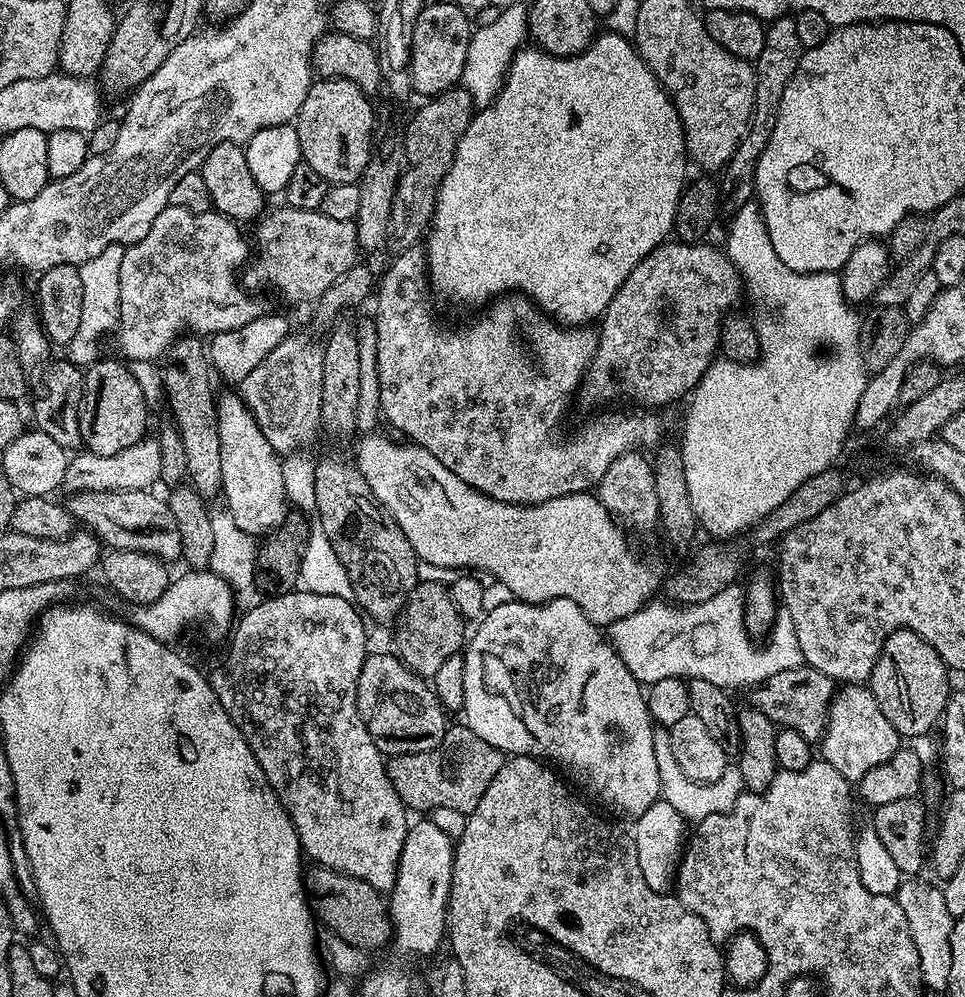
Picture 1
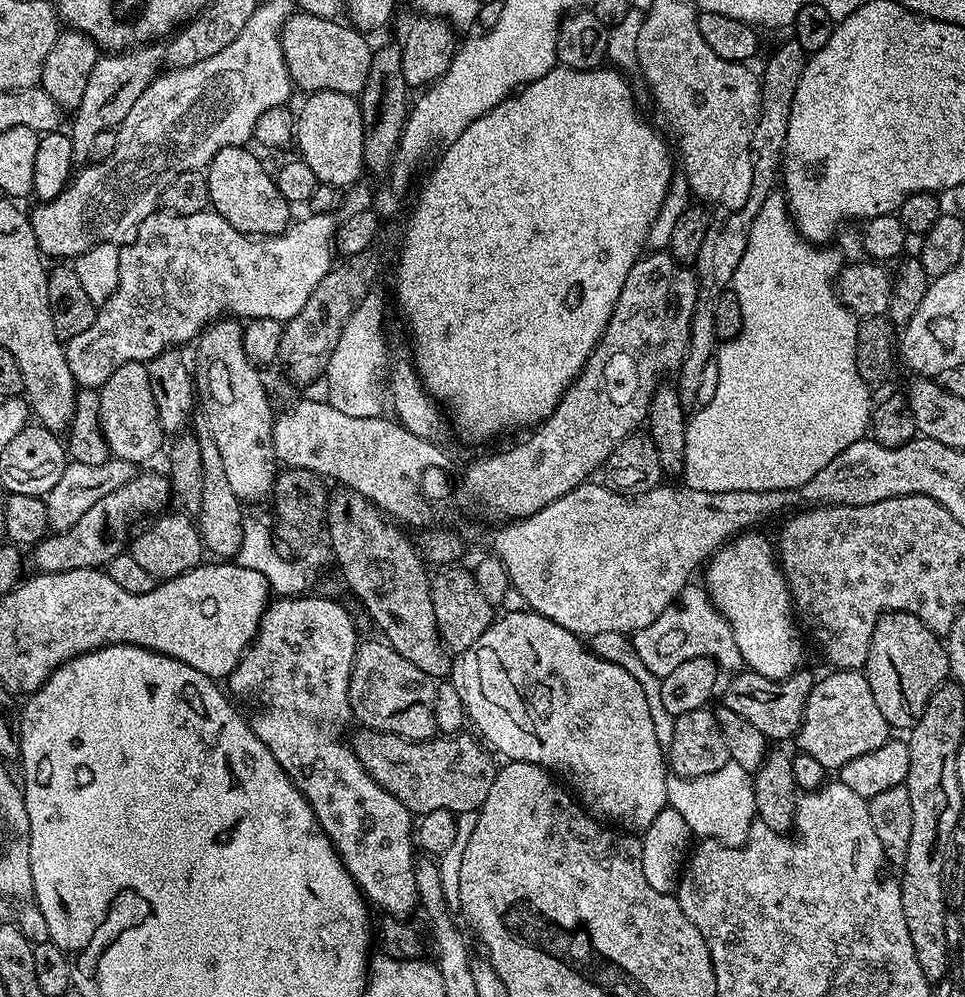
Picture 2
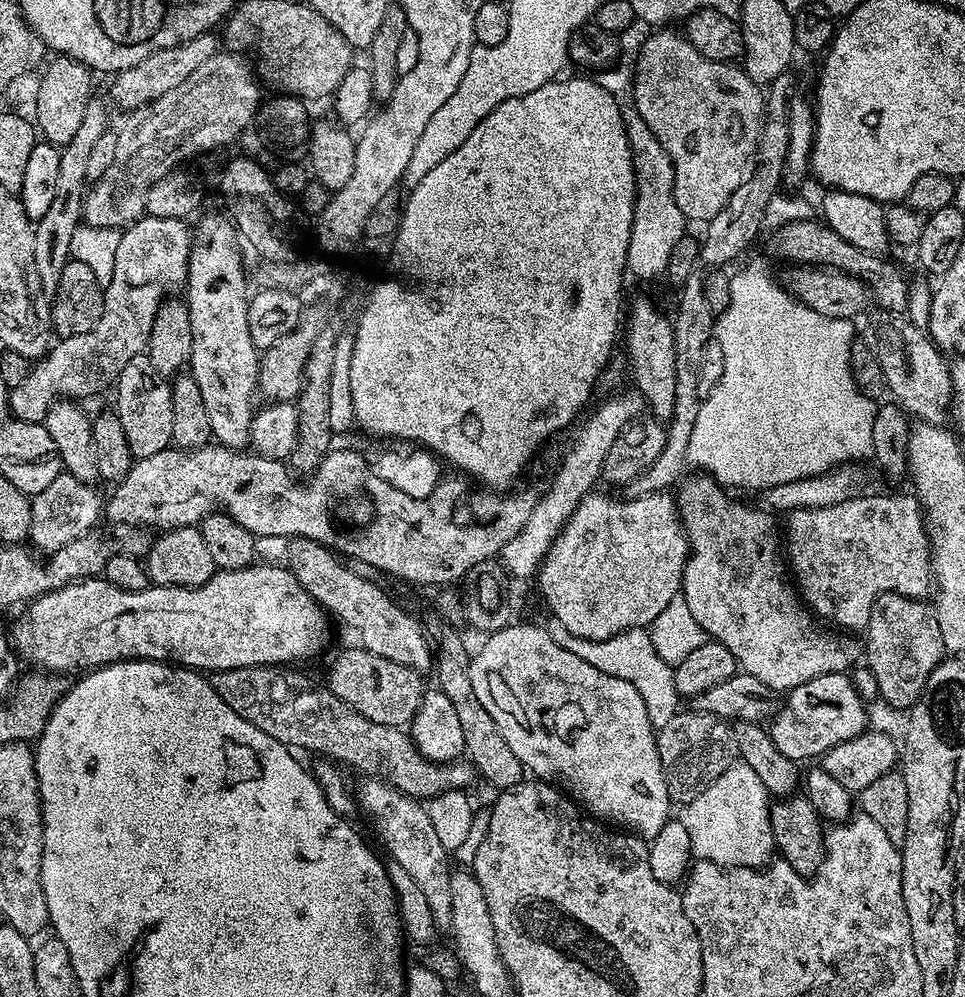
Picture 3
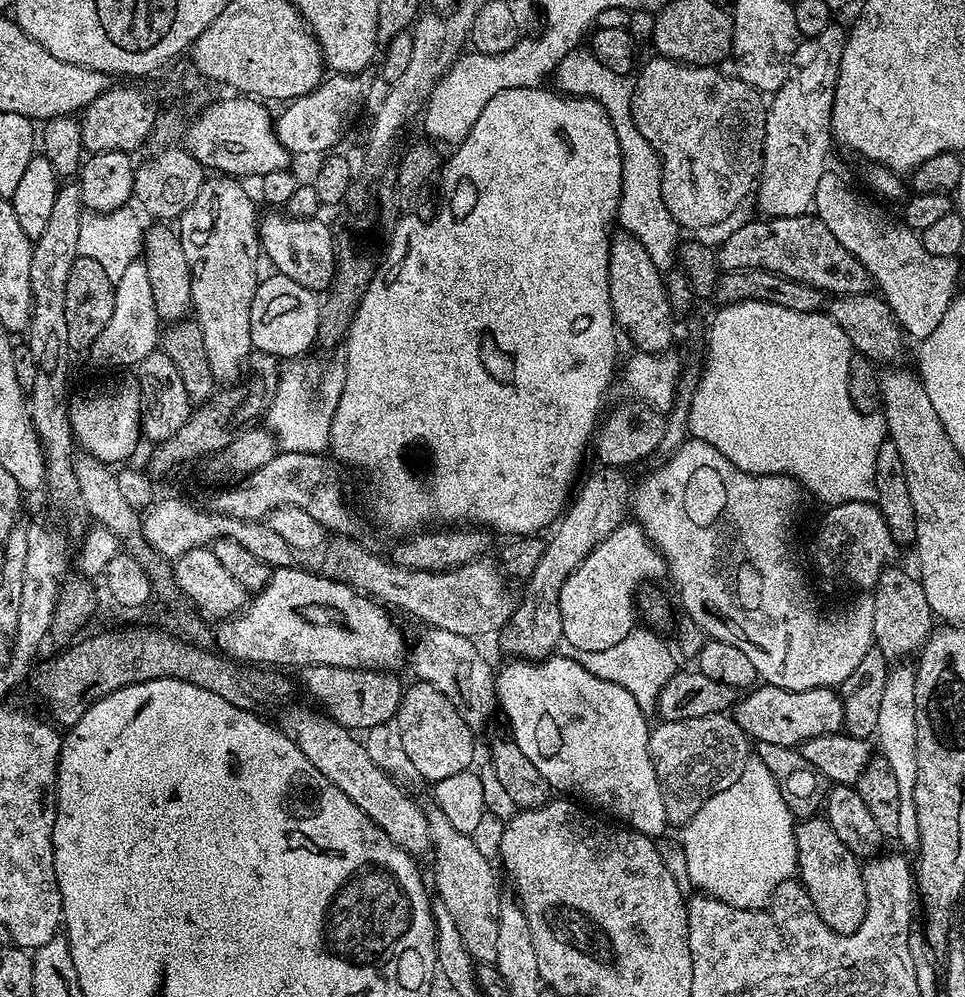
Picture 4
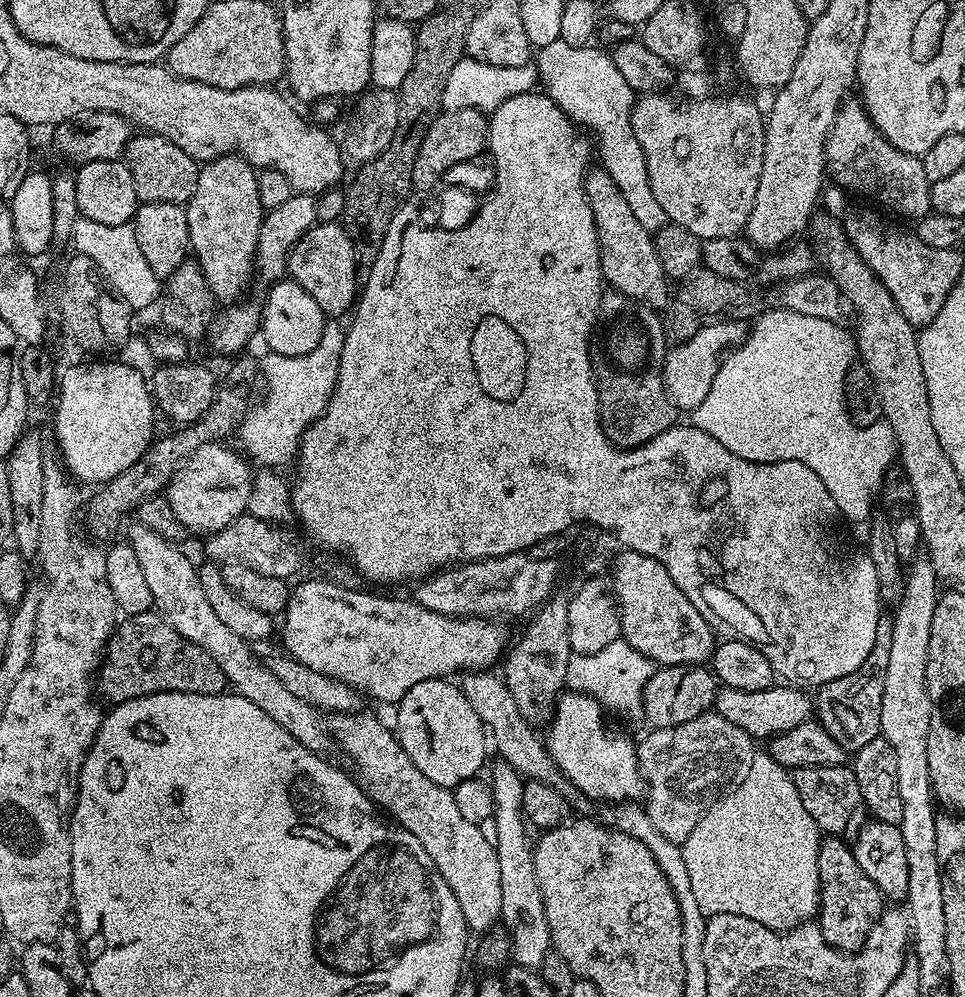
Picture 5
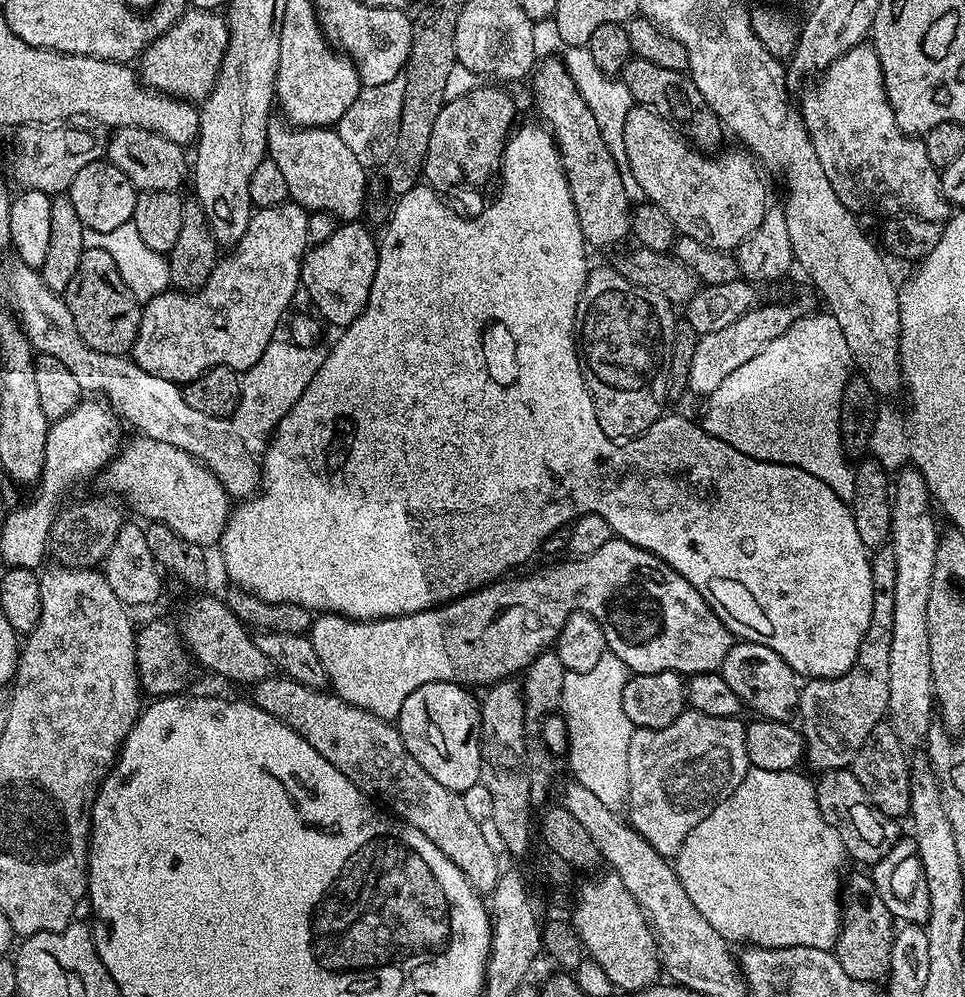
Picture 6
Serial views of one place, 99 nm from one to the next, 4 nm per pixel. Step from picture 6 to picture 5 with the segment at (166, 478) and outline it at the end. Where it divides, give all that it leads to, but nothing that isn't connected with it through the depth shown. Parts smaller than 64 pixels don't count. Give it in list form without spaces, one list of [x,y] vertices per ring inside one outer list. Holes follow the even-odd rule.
[[[217,442],[194,450],[194,454],[190,454],[188,461],[176,471],[168,483],[166,495],[170,510],[174,510],[178,522],[189,533],[220,532],[230,526],[234,518],[247,513],[252,493],[253,465],[235,447],[224,447],[228,446]]]

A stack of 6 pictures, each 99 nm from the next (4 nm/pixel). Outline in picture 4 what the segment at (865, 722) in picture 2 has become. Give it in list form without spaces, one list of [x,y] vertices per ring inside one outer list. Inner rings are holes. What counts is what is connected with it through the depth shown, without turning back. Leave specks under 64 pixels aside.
[[[761,683],[744,695],[737,699],[730,715],[749,741],[756,744],[796,748],[810,738],[818,738],[818,734],[839,732],[844,728],[843,704],[839,691],[830,688],[782,690],[773,684]]]

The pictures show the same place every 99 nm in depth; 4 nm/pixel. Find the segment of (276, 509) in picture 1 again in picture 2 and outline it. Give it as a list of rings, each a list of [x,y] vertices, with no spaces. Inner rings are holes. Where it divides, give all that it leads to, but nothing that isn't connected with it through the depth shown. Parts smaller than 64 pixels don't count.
[[[221,318],[205,327],[195,341],[196,364],[194,368],[195,391],[198,393],[199,407],[204,407],[204,416],[208,419],[207,431],[212,433],[218,446],[218,454],[222,454],[222,466],[226,469],[226,478],[234,489],[234,494],[241,502],[260,500],[271,493],[278,475],[278,461],[272,426],[274,411],[268,401],[268,392],[264,389],[264,380],[260,377],[261,369],[246,354],[244,349],[244,328],[241,321],[235,318]]]

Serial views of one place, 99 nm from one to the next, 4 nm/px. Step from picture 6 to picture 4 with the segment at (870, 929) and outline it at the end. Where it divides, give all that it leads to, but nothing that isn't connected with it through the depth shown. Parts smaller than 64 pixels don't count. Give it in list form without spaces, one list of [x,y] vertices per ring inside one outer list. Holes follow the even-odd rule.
[[[817,814],[801,819],[796,824],[796,867],[798,880],[804,883],[808,896],[812,899],[811,911],[826,922],[830,930],[839,936],[849,936],[862,926],[866,914],[866,886],[861,861],[834,834],[834,826]]]

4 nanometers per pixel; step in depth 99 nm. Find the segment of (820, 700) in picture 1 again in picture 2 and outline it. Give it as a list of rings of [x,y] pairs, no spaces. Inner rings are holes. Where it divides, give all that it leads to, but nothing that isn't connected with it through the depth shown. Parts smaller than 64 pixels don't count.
[[[740,670],[724,688],[723,707],[734,710],[746,722],[752,723],[756,729],[770,742],[788,742],[800,730],[800,723],[804,720],[806,702],[810,698],[810,690],[814,683],[814,676],[805,670],[798,670],[793,676],[785,680],[771,680],[762,678],[762,674],[751,670]],[[788,740],[788,741],[784,741]]]

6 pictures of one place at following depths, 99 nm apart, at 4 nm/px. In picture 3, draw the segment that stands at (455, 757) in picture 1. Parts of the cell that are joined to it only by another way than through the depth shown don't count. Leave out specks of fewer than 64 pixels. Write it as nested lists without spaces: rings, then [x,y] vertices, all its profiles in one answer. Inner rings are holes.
[[[271,664],[246,666],[234,670],[211,673],[212,689],[250,726],[258,726],[262,734],[270,734],[278,742],[293,750],[305,748],[321,752],[321,757],[364,772],[365,777],[384,780],[402,794],[427,802],[443,792],[463,792],[471,789],[474,769],[463,759],[448,764],[435,764],[416,748],[411,735],[404,728],[382,726],[362,718],[358,710],[346,706],[326,686],[312,684],[308,676],[295,672],[295,667]],[[329,756],[329,757],[328,757]],[[338,760],[338,761],[336,761]]]

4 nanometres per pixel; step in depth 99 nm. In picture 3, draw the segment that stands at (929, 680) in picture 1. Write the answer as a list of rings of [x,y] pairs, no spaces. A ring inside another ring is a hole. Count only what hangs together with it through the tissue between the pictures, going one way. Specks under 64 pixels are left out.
[[[883,592],[870,610],[862,652],[868,655],[866,667],[877,683],[879,699],[892,708],[911,709],[924,693],[930,674],[946,656],[933,605],[924,603],[928,602],[897,592]]]

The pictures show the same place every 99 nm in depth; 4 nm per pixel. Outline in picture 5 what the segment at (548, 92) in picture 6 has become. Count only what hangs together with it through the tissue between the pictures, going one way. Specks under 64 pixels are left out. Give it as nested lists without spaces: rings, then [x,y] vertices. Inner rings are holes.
[[[592,166],[584,173],[584,193],[590,202],[590,214],[594,214],[594,226],[598,234],[598,246],[600,247],[600,275],[603,283],[608,284],[613,289],[613,293],[627,296],[633,302],[647,304],[649,308],[664,310],[670,303],[668,296],[669,277],[664,274],[664,267],[656,253],[656,241],[653,233],[638,218],[634,218],[634,213],[630,210],[630,205],[626,198],[622,198],[622,190],[614,186],[614,178],[604,171],[603,167]]]

